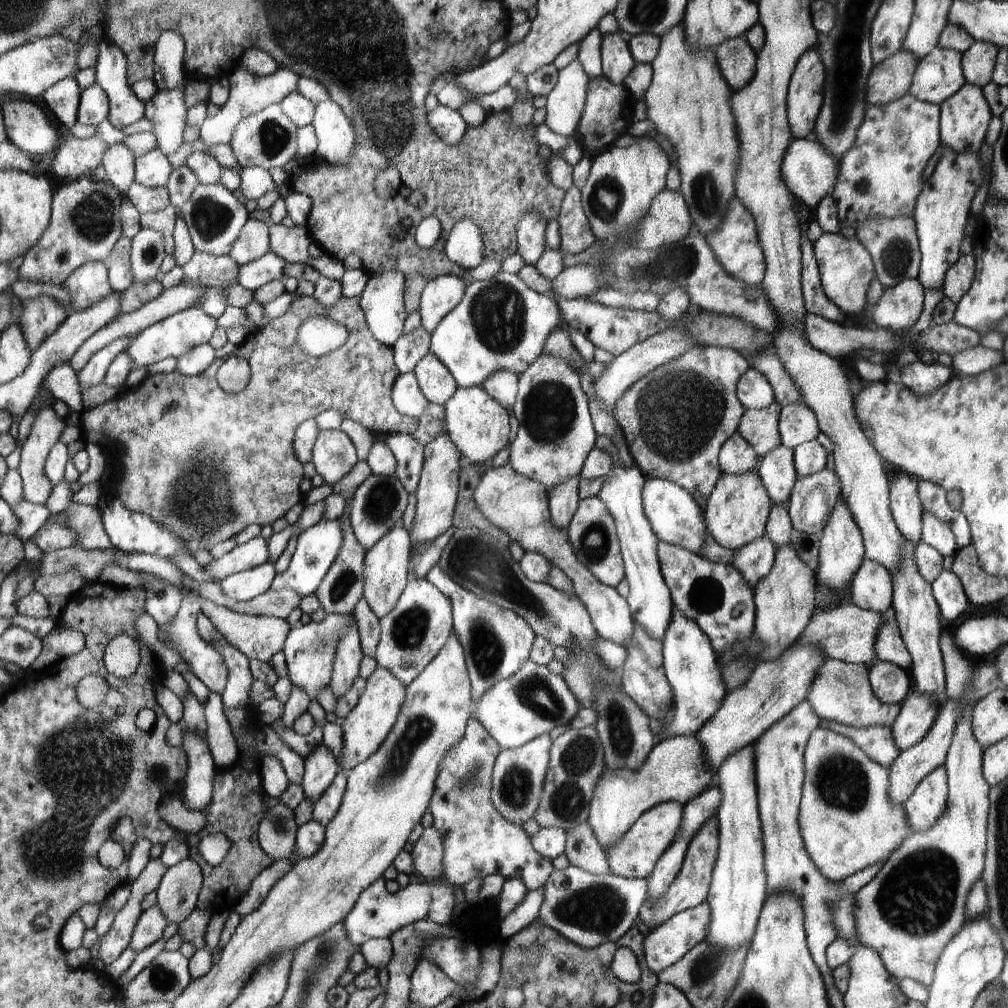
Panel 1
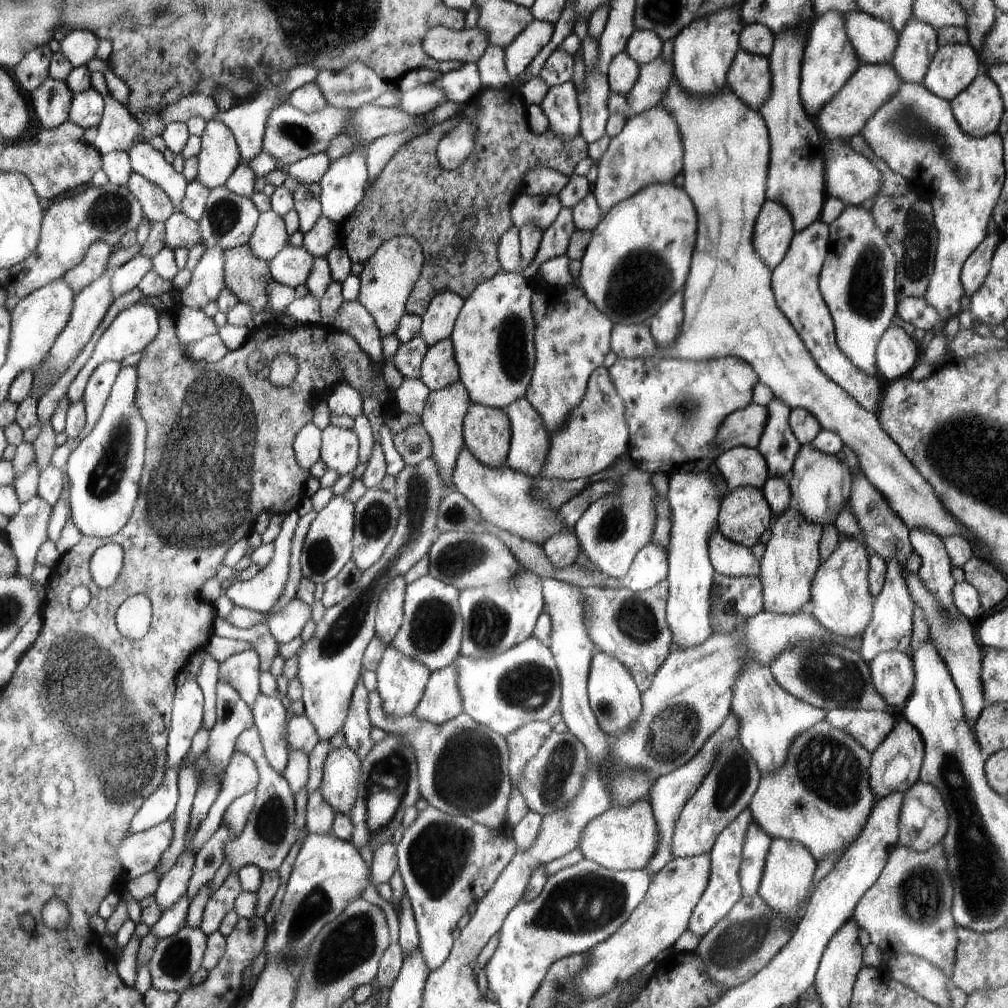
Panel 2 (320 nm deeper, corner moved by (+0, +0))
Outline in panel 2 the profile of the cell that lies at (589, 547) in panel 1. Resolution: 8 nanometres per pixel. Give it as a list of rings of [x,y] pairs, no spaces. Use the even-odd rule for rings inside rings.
[[[632,467],[630,472],[624,474],[620,479],[620,482],[624,482],[624,486],[616,494],[596,500],[591,506],[588,506],[583,517],[572,526],[581,550],[588,556],[588,559],[596,569],[608,577],[617,578],[618,580],[624,579],[638,550],[651,543],[652,534],[655,534],[657,492],[652,487],[650,478],[652,478],[652,474]]]

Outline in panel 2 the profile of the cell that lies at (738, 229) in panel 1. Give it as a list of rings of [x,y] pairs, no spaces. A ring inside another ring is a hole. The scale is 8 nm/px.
[[[767,200],[755,225],[752,246],[755,246],[756,254],[760,255],[764,264],[774,271],[787,257],[795,234],[795,226],[788,210],[778,202]]]

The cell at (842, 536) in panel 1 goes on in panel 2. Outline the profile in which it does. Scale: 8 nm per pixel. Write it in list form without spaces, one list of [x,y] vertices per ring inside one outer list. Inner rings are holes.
[[[841,538],[838,548],[822,563],[819,573],[815,575],[814,585],[811,587],[811,601],[808,603],[812,616],[830,632],[844,636],[844,638],[861,638],[864,630],[872,621],[872,610],[875,607],[875,597],[871,595],[870,583],[870,553],[864,542],[850,538]]]

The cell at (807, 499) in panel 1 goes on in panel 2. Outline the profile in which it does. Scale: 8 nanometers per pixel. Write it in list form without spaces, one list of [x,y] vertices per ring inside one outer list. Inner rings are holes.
[[[802,444],[802,449],[796,456],[794,469],[788,477],[792,505],[807,522],[821,526],[834,524],[836,516],[849,504],[851,481],[849,466],[839,462],[836,455],[828,456],[820,450],[814,450],[812,444]]]

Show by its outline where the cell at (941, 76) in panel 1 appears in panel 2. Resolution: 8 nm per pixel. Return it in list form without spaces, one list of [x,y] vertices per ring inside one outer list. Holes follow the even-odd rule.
[[[970,44],[944,45],[931,61],[922,84],[952,102],[972,85],[982,66],[978,52]]]

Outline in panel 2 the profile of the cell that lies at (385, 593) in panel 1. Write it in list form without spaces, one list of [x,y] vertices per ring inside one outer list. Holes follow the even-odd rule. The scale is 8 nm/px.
[[[404,576],[394,578],[387,589],[380,594],[378,617],[375,622],[375,636],[387,646],[403,626],[403,606],[406,603],[407,583]]]

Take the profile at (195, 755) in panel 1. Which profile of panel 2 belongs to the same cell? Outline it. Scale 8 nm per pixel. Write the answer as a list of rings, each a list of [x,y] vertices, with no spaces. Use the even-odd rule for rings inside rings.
[[[169,815],[157,827],[146,832],[131,833],[118,848],[120,860],[129,879],[136,879],[155,871],[164,854],[175,841],[176,818]]]

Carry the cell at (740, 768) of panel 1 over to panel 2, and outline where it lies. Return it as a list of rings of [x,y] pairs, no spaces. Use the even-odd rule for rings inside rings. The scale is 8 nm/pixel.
[[[756,822],[748,826],[744,836],[740,872],[738,872],[743,896],[752,896],[759,892],[772,840],[770,834],[764,832]]]

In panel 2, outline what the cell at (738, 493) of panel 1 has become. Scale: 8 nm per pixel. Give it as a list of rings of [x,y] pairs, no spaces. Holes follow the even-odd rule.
[[[738,486],[720,500],[717,528],[727,540],[751,550],[770,526],[773,514],[769,505],[762,489]]]

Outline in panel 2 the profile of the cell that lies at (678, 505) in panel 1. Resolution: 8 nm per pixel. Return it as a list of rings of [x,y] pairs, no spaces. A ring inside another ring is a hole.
[[[718,529],[708,542],[708,554],[718,574],[730,577],[760,577],[758,558],[747,547],[724,538]]]

